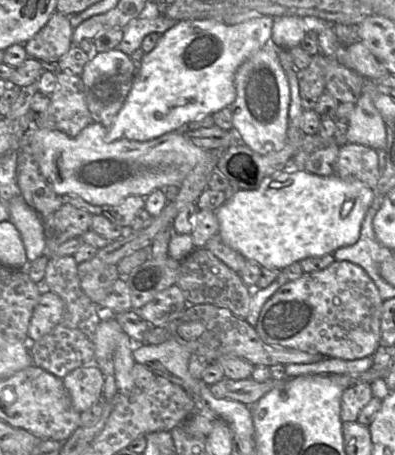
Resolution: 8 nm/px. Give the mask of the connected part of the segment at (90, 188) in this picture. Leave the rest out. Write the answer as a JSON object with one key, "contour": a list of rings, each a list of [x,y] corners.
{"contour":[[[35,120],[19,139],[19,150],[35,156],[39,169],[58,195],[77,197],[93,205],[117,204],[130,196],[146,198],[155,190],[169,185],[181,185],[194,167],[206,160],[208,150],[188,140],[181,131],[172,131],[148,141],[121,139],[111,143],[105,141],[107,128],[92,122],[77,136],[69,137],[57,130],[39,128]]]}

